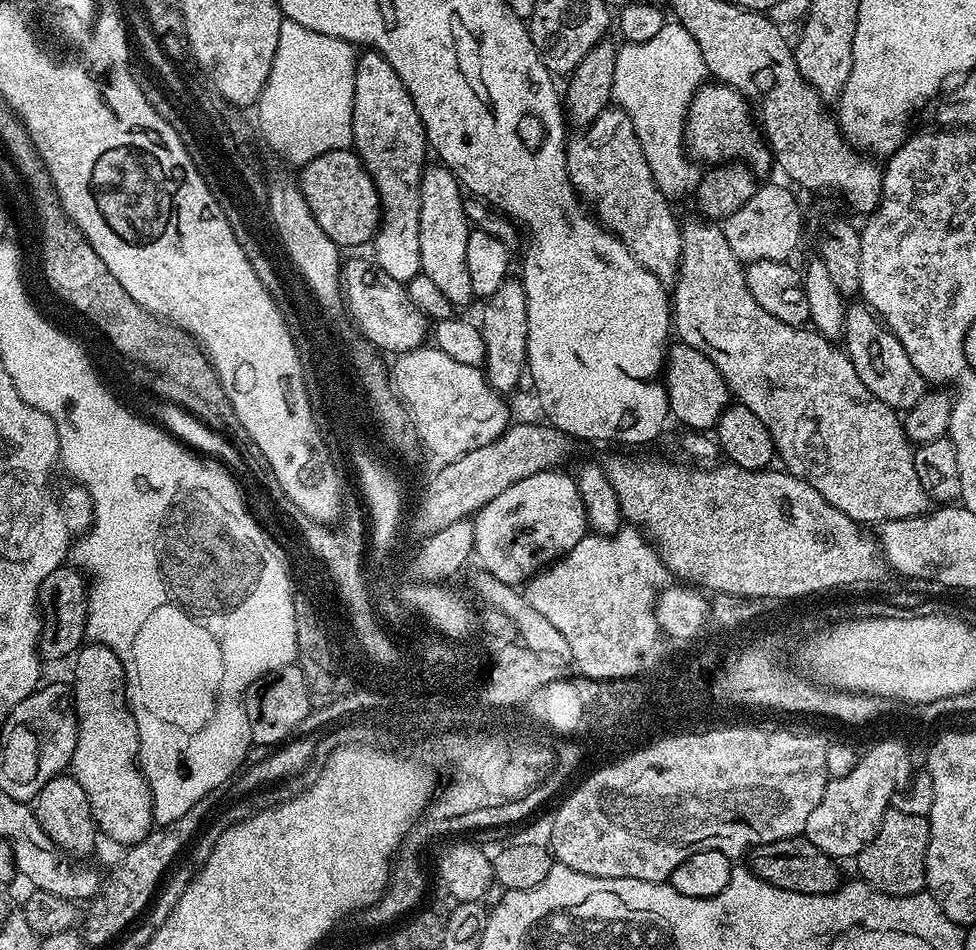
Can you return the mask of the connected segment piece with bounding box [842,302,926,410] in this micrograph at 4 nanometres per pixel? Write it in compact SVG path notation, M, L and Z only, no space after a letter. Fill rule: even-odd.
M852 302L845 307L842 344L854 370L858 370L858 378L862 378L862 386L866 386L878 402L886 402L886 406L897 410L907 410L923 398L926 381L922 374L914 370L914 362L910 362L910 354L902 350L902 342L894 338L888 325L867 304Z

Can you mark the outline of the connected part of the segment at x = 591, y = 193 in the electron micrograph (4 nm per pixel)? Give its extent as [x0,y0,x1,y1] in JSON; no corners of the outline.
[566,106,682,285]

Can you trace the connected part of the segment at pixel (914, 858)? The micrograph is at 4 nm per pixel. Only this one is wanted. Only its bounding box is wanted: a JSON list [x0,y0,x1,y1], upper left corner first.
[854,807,928,896]

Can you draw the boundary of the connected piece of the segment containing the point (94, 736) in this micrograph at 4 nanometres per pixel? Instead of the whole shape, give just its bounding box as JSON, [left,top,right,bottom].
[70,643,153,846]

